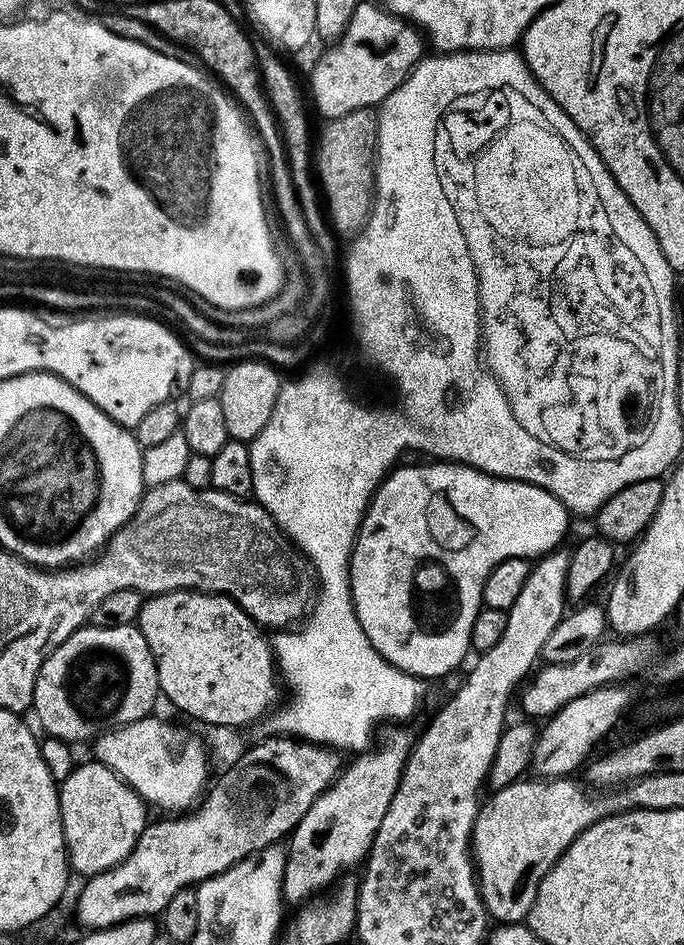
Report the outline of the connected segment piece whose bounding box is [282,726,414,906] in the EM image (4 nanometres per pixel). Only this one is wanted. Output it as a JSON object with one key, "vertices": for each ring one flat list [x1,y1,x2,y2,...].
{"vertices":[[385,727,383,729,385,732,381,731,378,736,380,749,377,752,365,750,353,755,351,757,353,760,349,764,347,761,341,767,340,774,332,781,332,785,320,793,320,797,310,806,310,810,306,810,298,826,292,829,286,840,286,866,282,878,284,899,289,905,303,905,311,901,317,894,323,893,320,892,323,888,331,889,347,873,344,872,347,868,354,867,356,863,359,865,367,857,376,837,378,826,382,826,382,818,386,818,386,810,390,810,390,802,394,802,394,794,400,785,408,755,412,752,414,736,411,736,404,728,407,727]]}

